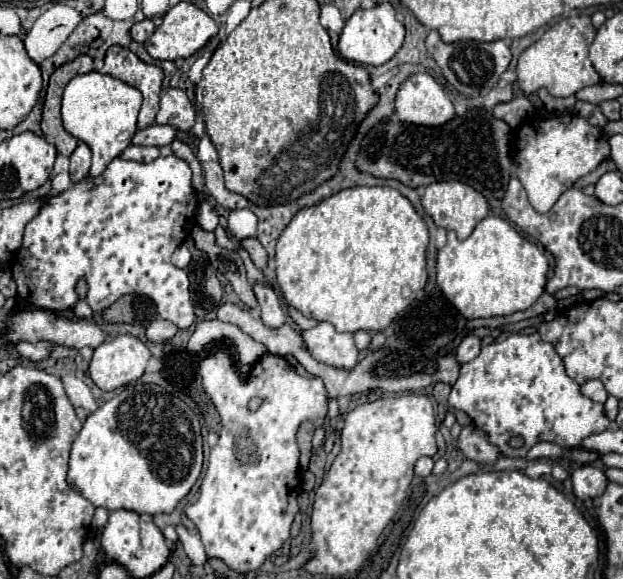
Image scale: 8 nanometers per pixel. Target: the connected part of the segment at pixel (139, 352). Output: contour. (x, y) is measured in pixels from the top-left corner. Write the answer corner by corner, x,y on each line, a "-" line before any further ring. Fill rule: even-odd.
132,334
104,340
90,360
90,378
100,390
116,390
138,380
148,364
150,350

